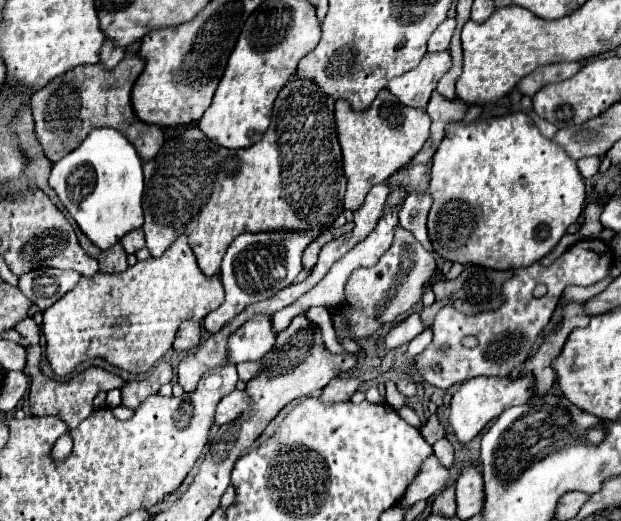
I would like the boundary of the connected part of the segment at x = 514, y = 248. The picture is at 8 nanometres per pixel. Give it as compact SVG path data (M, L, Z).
M525 112L471 124L449 124L445 140L431 162L429 192L433 206L427 230L435 254L459 264L481 262L483 268L493 270L515 270L541 260L559 244L567 228L577 222L585 204L585 182L575 160L547 140Z

